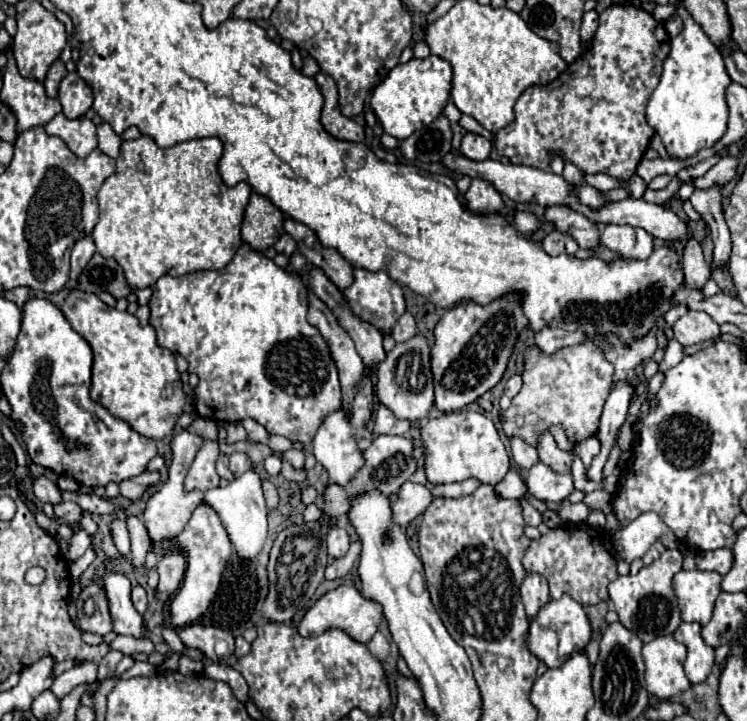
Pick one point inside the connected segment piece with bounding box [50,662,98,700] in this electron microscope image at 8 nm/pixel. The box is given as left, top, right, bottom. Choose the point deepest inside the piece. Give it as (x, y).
(62, 685)

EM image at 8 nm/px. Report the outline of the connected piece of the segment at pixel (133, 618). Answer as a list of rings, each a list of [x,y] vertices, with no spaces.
[[[104,572],[98,584],[104,588],[108,598],[114,632],[140,638],[144,630],[144,618],[132,606],[130,580],[120,572]]]

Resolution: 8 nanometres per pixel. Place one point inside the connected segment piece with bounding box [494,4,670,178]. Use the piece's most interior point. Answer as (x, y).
(594, 114)

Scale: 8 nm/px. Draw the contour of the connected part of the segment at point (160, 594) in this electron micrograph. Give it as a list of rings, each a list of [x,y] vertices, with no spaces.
[[[170,554],[170,556],[160,558],[158,574],[160,574],[160,582],[156,586],[156,598],[168,600],[178,590],[182,578],[184,578],[184,556]]]

